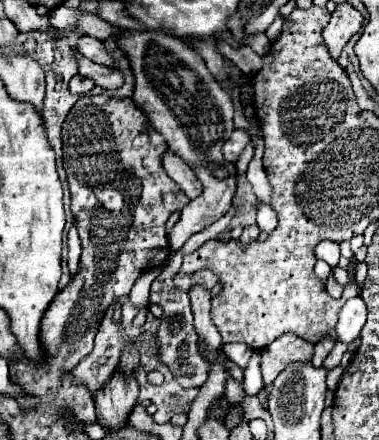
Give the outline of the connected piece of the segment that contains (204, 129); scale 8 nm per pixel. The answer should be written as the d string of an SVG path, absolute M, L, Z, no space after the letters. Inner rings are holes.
M126 30L118 36L118 46L128 54L136 76L132 100L142 112L146 112L148 120L166 138L172 152L184 158L204 186L202 194L182 208L182 216L168 236L170 248L180 250L192 234L208 228L232 206L236 192L236 168L224 160L222 146L234 130L234 104L222 86L218 86L216 78L208 72L202 56L180 38L156 30Z

